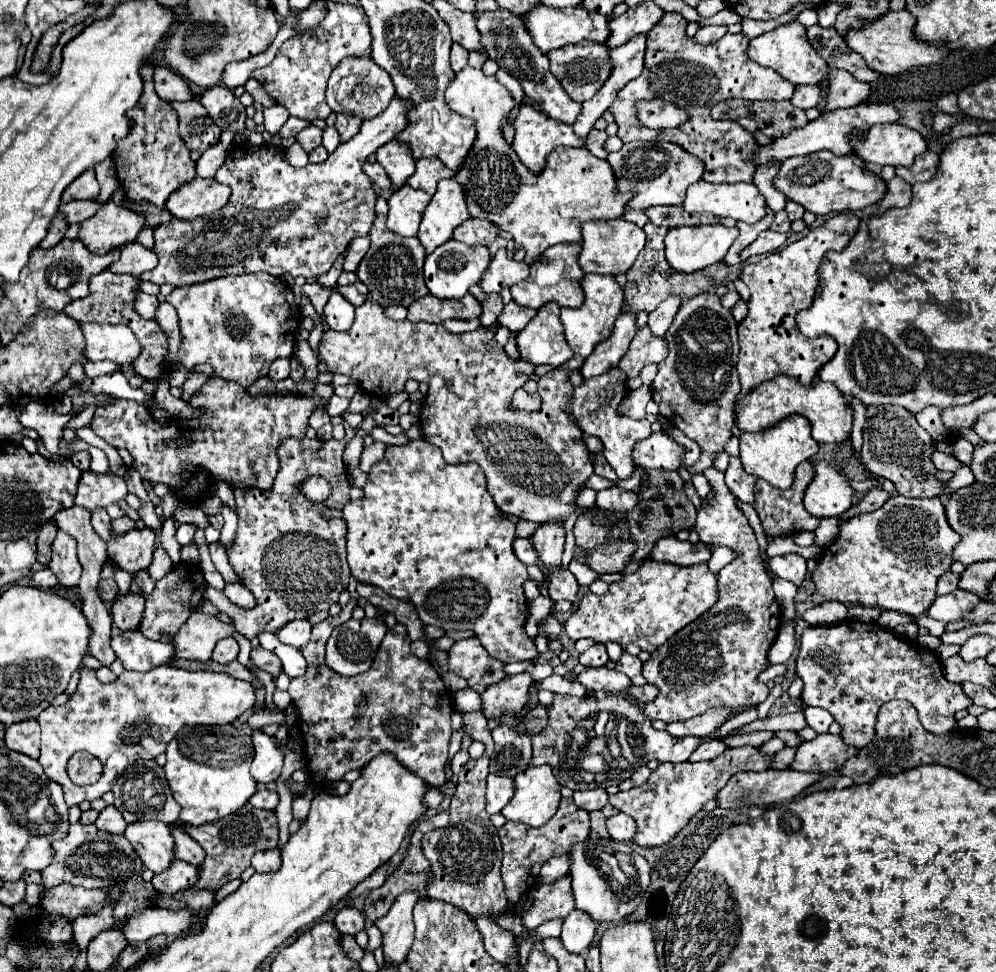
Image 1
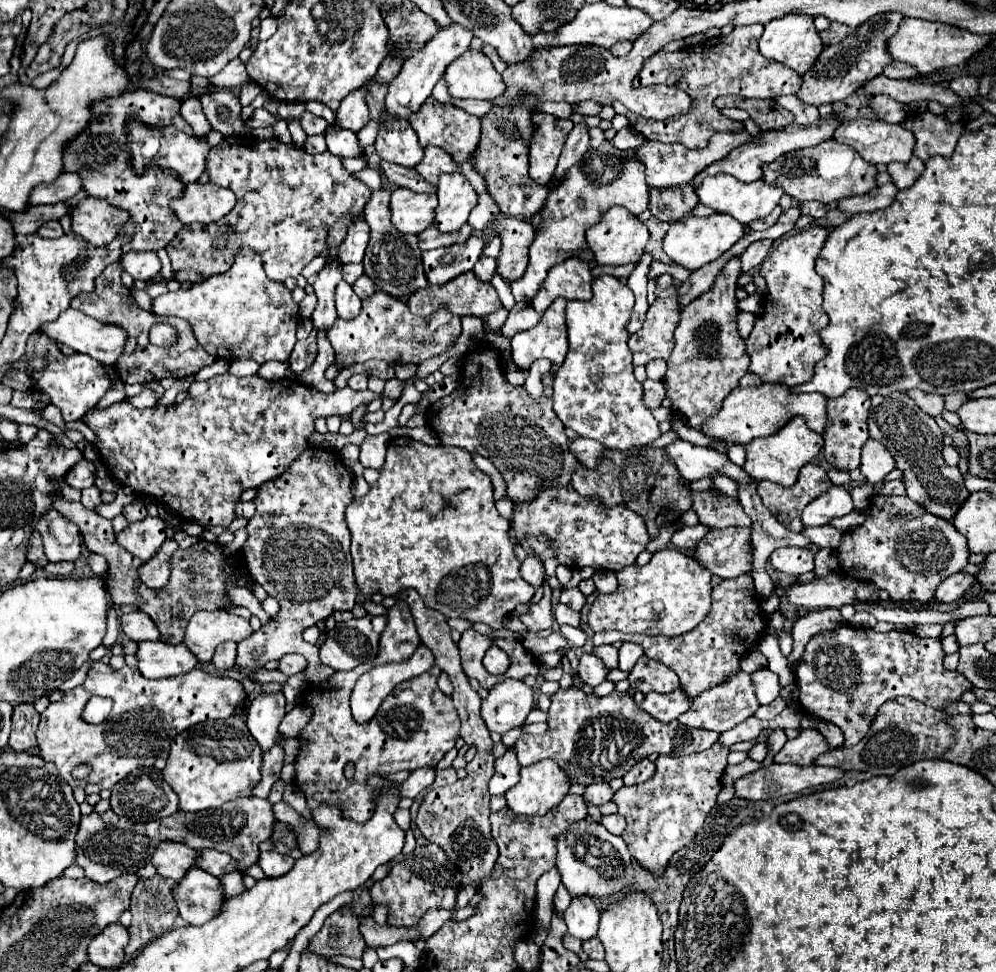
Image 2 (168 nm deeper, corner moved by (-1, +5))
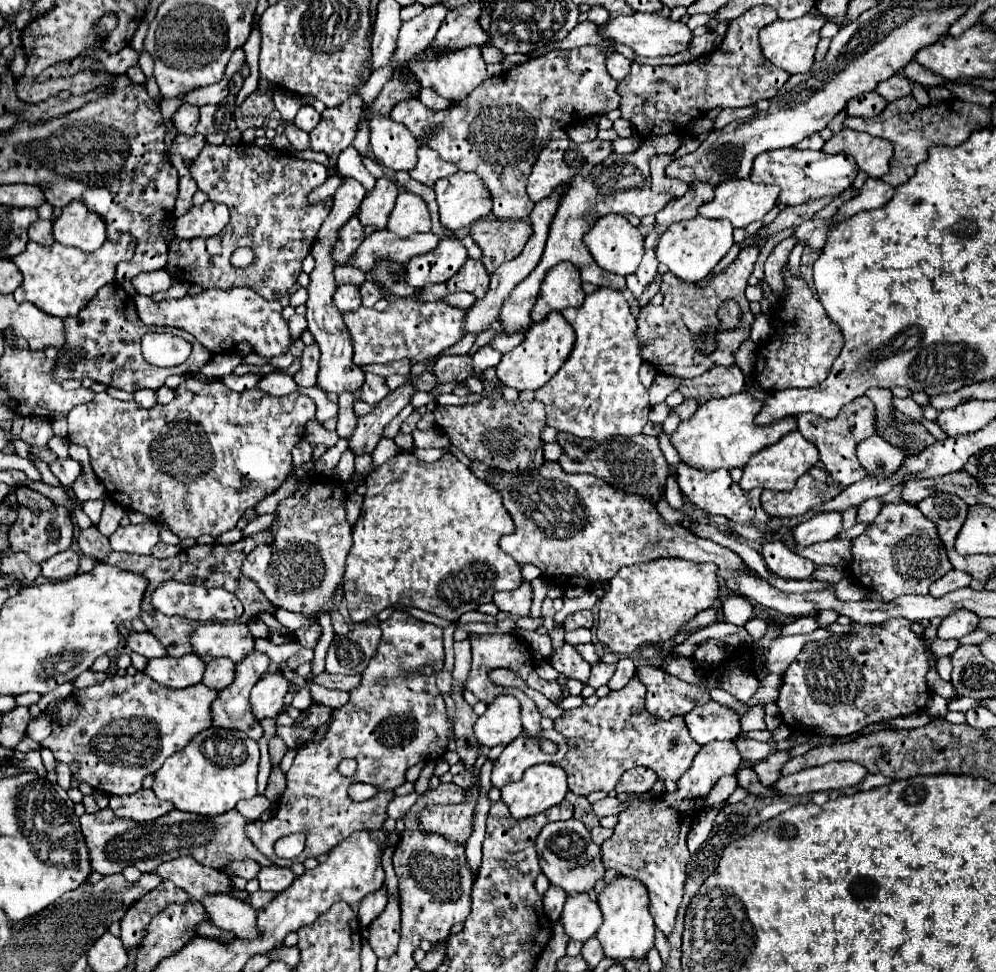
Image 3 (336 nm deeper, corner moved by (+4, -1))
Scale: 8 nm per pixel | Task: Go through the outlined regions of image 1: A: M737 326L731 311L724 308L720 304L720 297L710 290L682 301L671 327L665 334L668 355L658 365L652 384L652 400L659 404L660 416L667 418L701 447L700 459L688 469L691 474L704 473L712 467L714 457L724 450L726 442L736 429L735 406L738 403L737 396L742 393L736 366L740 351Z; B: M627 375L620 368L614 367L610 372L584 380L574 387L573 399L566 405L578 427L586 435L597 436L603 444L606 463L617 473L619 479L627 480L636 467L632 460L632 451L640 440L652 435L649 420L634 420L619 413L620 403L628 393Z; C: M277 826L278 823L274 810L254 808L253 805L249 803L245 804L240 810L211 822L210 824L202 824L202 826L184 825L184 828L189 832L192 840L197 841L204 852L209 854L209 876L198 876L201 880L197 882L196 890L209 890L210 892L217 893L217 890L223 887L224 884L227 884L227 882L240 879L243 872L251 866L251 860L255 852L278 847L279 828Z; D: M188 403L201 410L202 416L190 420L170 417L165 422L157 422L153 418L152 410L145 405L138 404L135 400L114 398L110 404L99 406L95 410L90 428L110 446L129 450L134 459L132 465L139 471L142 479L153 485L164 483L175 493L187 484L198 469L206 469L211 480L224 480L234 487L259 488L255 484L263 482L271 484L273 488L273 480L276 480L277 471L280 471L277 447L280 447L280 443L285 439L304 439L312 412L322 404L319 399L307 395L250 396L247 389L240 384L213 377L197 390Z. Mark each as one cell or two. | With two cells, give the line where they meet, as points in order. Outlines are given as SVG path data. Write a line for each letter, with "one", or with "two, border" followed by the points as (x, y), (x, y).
A: one
B: one
C: one
D: one

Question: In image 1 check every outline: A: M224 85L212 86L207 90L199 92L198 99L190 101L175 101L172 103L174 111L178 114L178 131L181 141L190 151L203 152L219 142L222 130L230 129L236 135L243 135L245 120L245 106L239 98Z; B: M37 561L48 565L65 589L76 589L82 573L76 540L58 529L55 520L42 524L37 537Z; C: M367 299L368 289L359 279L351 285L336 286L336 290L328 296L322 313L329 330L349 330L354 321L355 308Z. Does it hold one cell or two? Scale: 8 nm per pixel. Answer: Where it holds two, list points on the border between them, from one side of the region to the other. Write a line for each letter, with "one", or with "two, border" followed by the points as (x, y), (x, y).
A: two, border (198, 98), (208, 116), (221, 131)
B: two, border (58, 529), (52, 541), (51, 558), (48, 564)
C: two, border (336, 288), (345, 298), (355, 307)

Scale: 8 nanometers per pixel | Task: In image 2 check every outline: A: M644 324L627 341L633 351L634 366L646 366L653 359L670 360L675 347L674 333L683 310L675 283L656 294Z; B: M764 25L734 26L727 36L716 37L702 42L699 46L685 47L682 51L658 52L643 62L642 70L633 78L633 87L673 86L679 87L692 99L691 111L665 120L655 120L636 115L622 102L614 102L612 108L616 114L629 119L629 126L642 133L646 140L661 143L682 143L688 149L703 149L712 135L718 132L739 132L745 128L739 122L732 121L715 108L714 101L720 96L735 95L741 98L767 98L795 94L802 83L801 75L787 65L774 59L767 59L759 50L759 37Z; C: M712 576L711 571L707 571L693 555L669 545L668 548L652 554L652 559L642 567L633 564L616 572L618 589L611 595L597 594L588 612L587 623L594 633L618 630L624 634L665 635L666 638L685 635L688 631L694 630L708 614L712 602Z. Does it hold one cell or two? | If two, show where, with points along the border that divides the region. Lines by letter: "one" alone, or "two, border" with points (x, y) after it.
A: one
B: one
C: one

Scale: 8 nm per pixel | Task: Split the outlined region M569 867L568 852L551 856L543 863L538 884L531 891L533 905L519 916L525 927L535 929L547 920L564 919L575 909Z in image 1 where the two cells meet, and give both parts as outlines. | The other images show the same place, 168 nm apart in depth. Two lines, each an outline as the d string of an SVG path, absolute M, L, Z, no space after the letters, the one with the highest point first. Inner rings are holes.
M562 852L559 855L551 856L543 863L539 871L538 883L553 883L553 881L566 876L569 872L570 857L568 852Z
M569 873L553 883L538 883L532 888L533 905L521 916L529 929L541 926L547 920L564 919L575 909L572 880Z

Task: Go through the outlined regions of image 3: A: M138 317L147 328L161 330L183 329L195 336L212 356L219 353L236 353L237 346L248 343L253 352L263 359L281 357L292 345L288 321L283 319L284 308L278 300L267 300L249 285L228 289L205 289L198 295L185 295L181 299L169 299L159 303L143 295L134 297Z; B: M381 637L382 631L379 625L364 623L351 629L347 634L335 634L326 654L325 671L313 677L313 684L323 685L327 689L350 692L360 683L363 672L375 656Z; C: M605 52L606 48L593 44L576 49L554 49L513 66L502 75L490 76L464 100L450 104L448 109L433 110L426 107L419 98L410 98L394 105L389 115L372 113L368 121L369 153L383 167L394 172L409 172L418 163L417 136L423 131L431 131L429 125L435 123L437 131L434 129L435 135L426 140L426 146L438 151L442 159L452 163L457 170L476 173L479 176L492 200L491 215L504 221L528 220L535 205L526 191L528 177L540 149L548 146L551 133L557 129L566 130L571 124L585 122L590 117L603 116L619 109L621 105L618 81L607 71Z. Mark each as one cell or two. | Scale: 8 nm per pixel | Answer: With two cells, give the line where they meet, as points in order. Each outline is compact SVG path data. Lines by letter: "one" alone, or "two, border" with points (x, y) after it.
A: one
B: two, border (324, 671), (328, 673), (361, 675)
C: two, border (389, 114), (402, 124), (416, 136)

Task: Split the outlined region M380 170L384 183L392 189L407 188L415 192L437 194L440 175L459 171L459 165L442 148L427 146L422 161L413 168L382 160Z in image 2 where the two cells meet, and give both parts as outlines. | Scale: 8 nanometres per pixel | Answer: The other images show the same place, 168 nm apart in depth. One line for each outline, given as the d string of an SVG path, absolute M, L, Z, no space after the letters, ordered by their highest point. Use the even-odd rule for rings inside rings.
M436 146L425 147L422 161L413 168L428 184L434 184L434 186L437 186L439 177L443 173L459 171L459 165L454 162L452 156Z
M382 160L380 170L383 174L384 183L392 189L407 188L415 192L437 194L437 186L428 184L414 168L403 167L403 165Z

